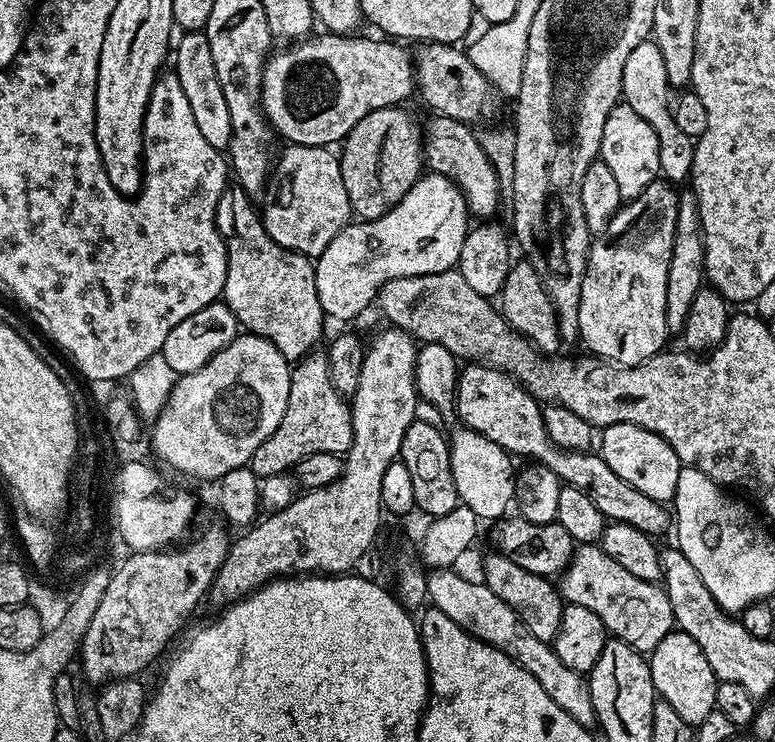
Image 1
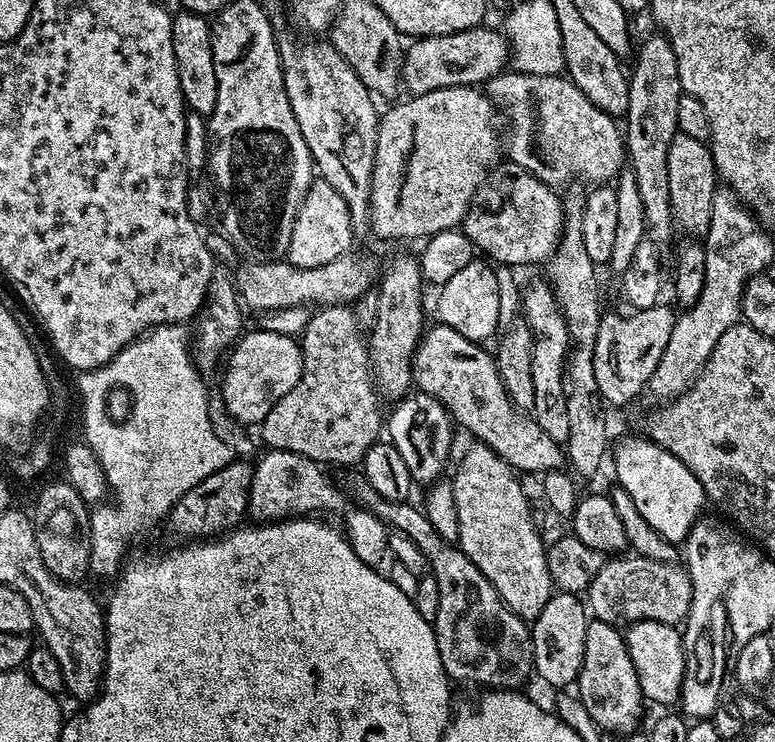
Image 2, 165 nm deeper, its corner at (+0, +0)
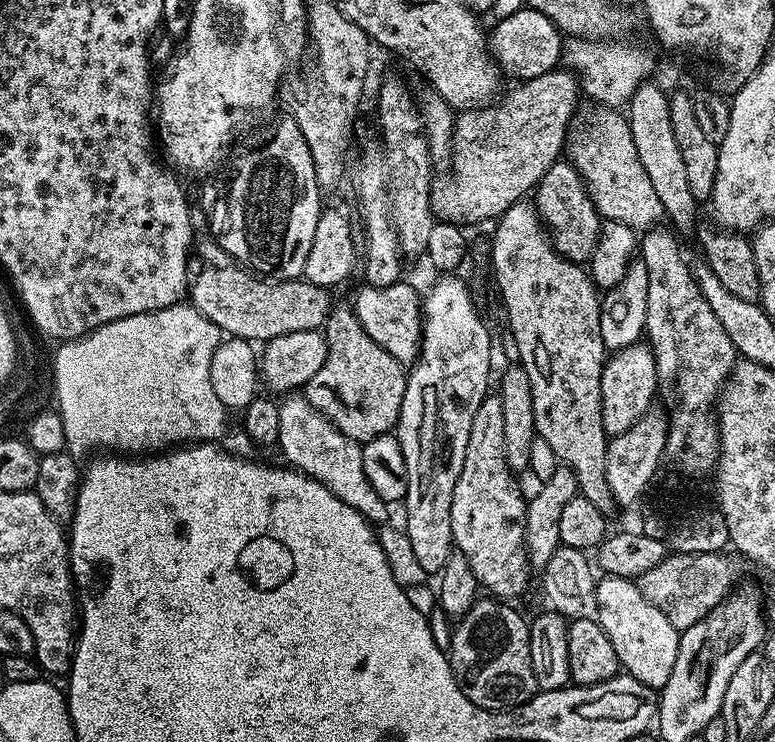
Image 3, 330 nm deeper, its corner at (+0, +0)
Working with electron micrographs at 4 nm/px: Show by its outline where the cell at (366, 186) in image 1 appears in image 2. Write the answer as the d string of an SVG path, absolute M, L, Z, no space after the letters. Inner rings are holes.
M446 86L438 90L430 90L421 96L408 98L405 104L396 104L387 113L381 115L378 126L378 150L374 150L374 170L372 171L372 185L370 186L370 214L372 223L370 225L371 235L381 236L384 240L420 240L438 234L439 232L450 232L459 229L464 223L464 216L468 207L472 205L472 199L476 197L476 191L484 185L489 172L497 167L502 160L502 132L496 129L496 115L498 109L488 97L487 91L473 86Z

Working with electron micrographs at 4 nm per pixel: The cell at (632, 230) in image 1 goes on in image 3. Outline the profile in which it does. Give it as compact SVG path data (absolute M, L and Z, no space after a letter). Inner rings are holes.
M637 342L611 353L605 359L602 370L602 426L607 436L626 434L634 422L638 422L653 407L658 381L654 354L647 343Z

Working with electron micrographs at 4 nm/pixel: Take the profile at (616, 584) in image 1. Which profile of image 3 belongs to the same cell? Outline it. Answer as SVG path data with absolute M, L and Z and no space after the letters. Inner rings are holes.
M723 550L714 553L676 552L665 556L662 562L658 562L658 566L654 566L654 570L646 570L646 574L640 576L638 583L646 602L654 602L654 606L658 606L658 610L662 610L662 614L666 614L678 630L694 626L706 614L710 614L710 610L714 610L723 600L727 600L740 582L738 580L744 572L745 565L739 555L727 554L728 552Z

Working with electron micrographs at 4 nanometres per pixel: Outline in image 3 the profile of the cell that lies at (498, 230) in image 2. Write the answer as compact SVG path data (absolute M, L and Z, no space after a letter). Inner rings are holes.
M561 158L554 166L550 166L550 170L546 170L534 189L534 203L536 213L540 215L556 251L579 265L591 261L594 246L598 242L602 217L588 196L584 179L571 162Z

